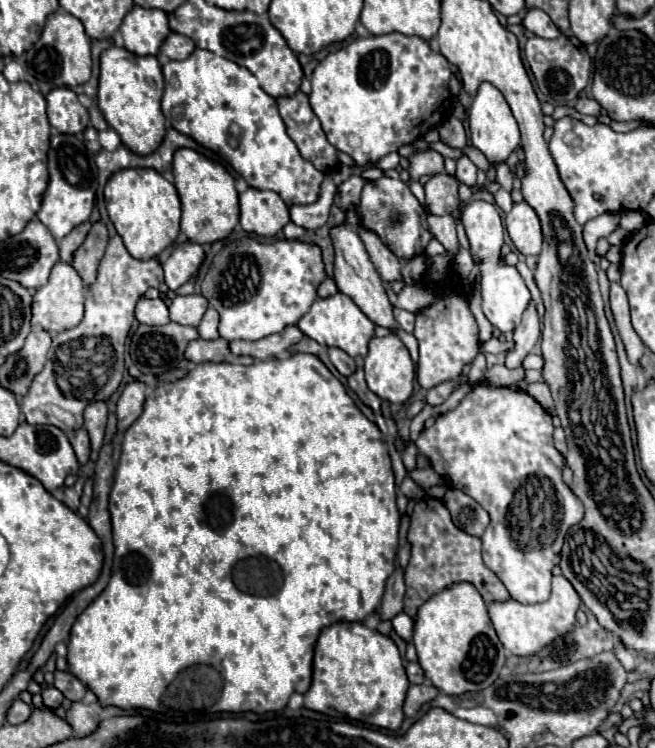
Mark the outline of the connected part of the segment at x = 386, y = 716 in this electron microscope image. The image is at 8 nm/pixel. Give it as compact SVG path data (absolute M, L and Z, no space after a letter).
M335 623L321 631L313 657L313 683L305 693L305 707L325 713L329 707L353 721L397 731L405 719L403 701L409 681L395 643L371 633L363 623Z

